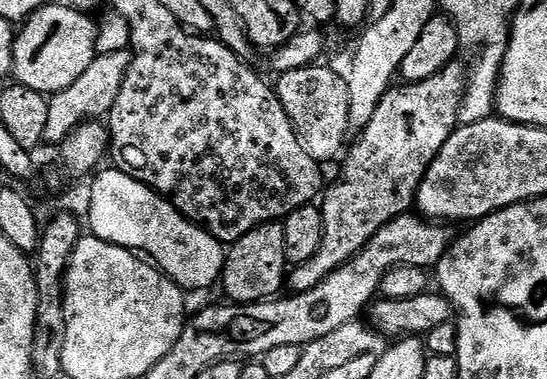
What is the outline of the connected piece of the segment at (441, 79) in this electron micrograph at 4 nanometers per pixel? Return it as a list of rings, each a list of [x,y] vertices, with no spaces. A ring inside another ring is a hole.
[[[454,59],[447,67],[443,67],[443,71],[439,71],[439,75],[431,75],[431,79],[402,84],[402,89],[397,89],[398,87],[390,88],[389,92],[383,95],[379,107],[375,107],[375,115],[371,115],[371,123],[367,123],[367,127],[360,130],[358,137],[361,138],[359,138],[357,142],[354,140],[352,144],[348,146],[347,152],[344,154],[343,162],[345,161],[345,166],[341,169],[341,181],[335,182],[330,189],[328,186],[328,188],[324,190],[323,196],[320,198],[319,208],[323,215],[323,243],[319,247],[319,251],[315,251],[315,255],[311,255],[311,259],[307,263],[299,263],[298,265],[292,266],[291,272],[287,277],[287,289],[290,294],[311,291],[311,287],[323,283],[323,279],[327,279],[332,273],[339,271],[356,253],[363,251],[363,247],[367,247],[367,243],[387,223],[391,223],[391,219],[395,219],[399,215],[410,212],[410,210],[414,208],[417,192],[423,183],[423,179],[427,175],[427,171],[431,167],[431,163],[437,158],[439,151],[443,151],[443,143],[447,143],[447,139],[451,139],[451,135],[458,127],[461,120],[461,104],[465,98],[465,89],[468,85],[469,74],[466,66],[464,64],[461,66],[460,60]]]

